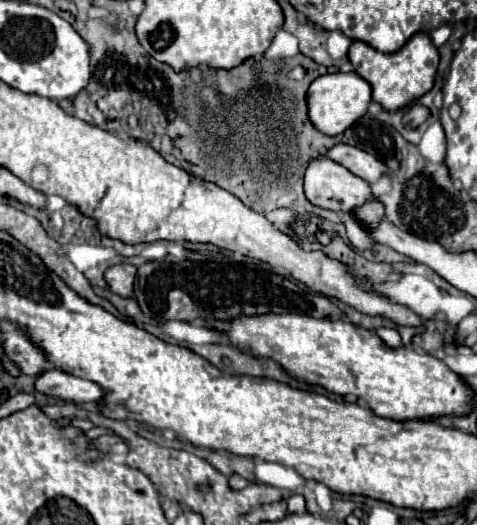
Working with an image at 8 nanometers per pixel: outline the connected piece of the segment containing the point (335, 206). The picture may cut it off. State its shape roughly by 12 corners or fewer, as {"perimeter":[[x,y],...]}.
{"perimeter":[[310,161],[310,203],[352,213],[376,199],[364,179],[340,163]]}

